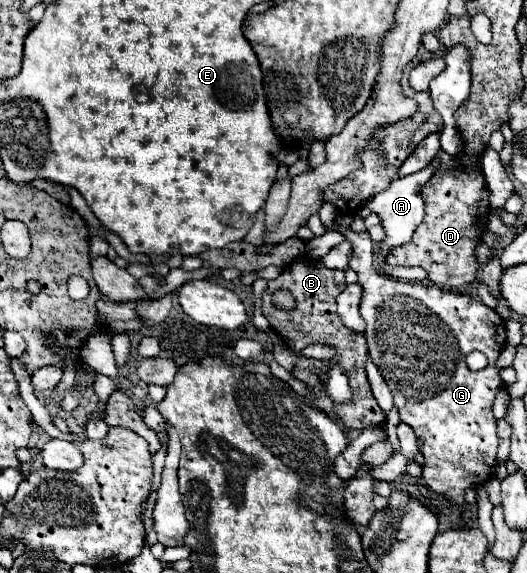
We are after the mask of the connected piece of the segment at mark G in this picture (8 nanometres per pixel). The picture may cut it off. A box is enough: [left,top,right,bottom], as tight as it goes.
[338,226,506,504]

